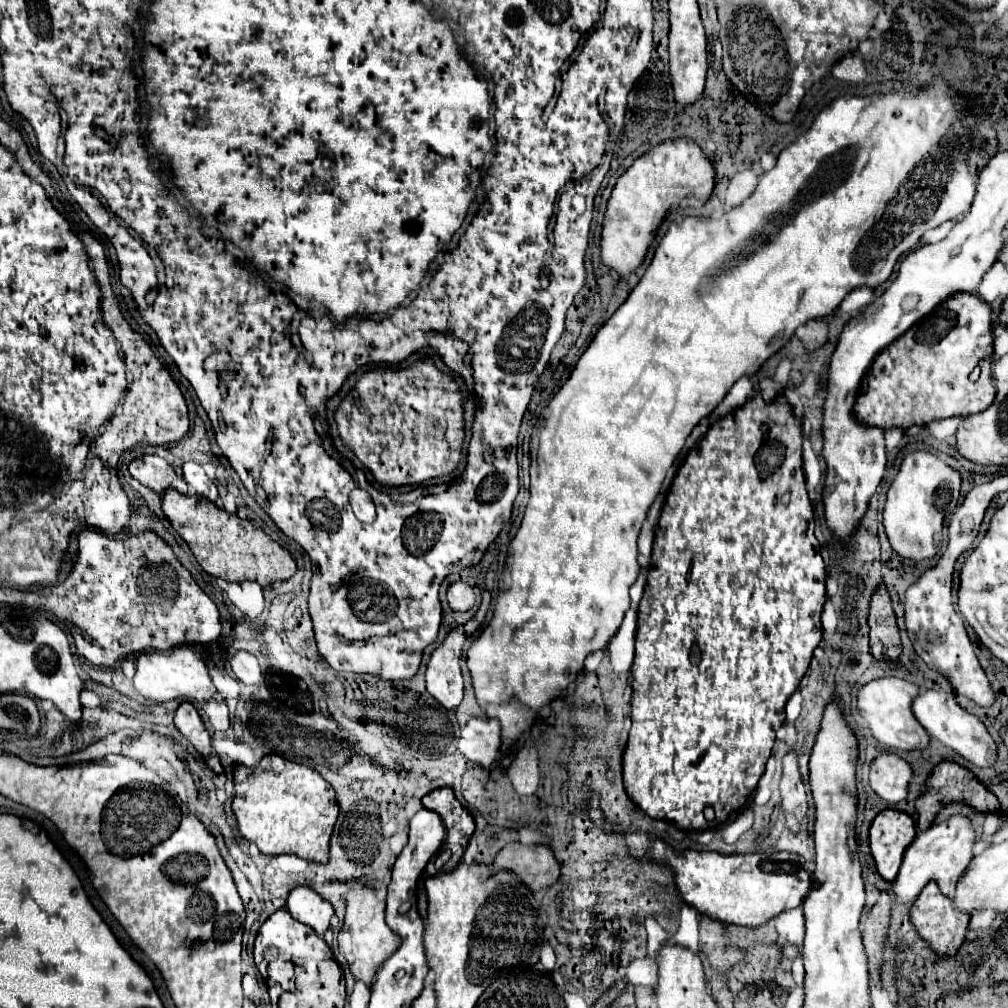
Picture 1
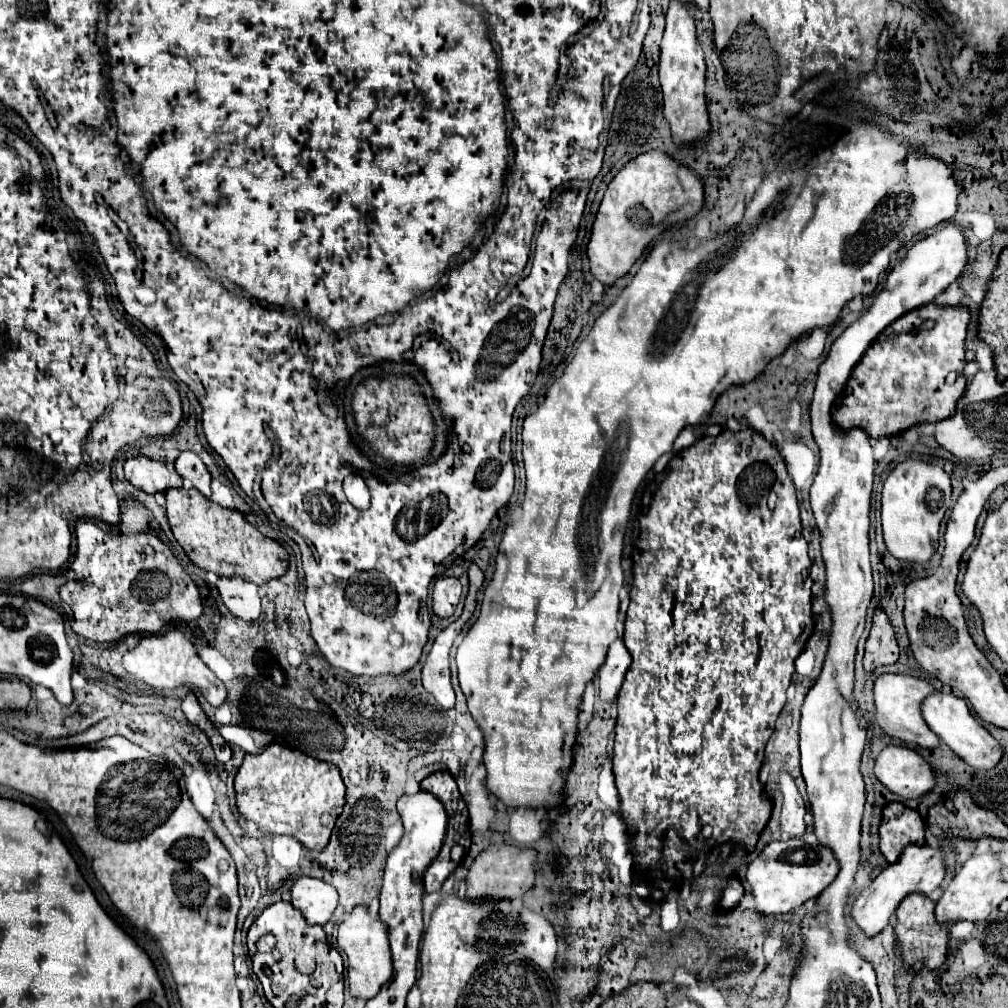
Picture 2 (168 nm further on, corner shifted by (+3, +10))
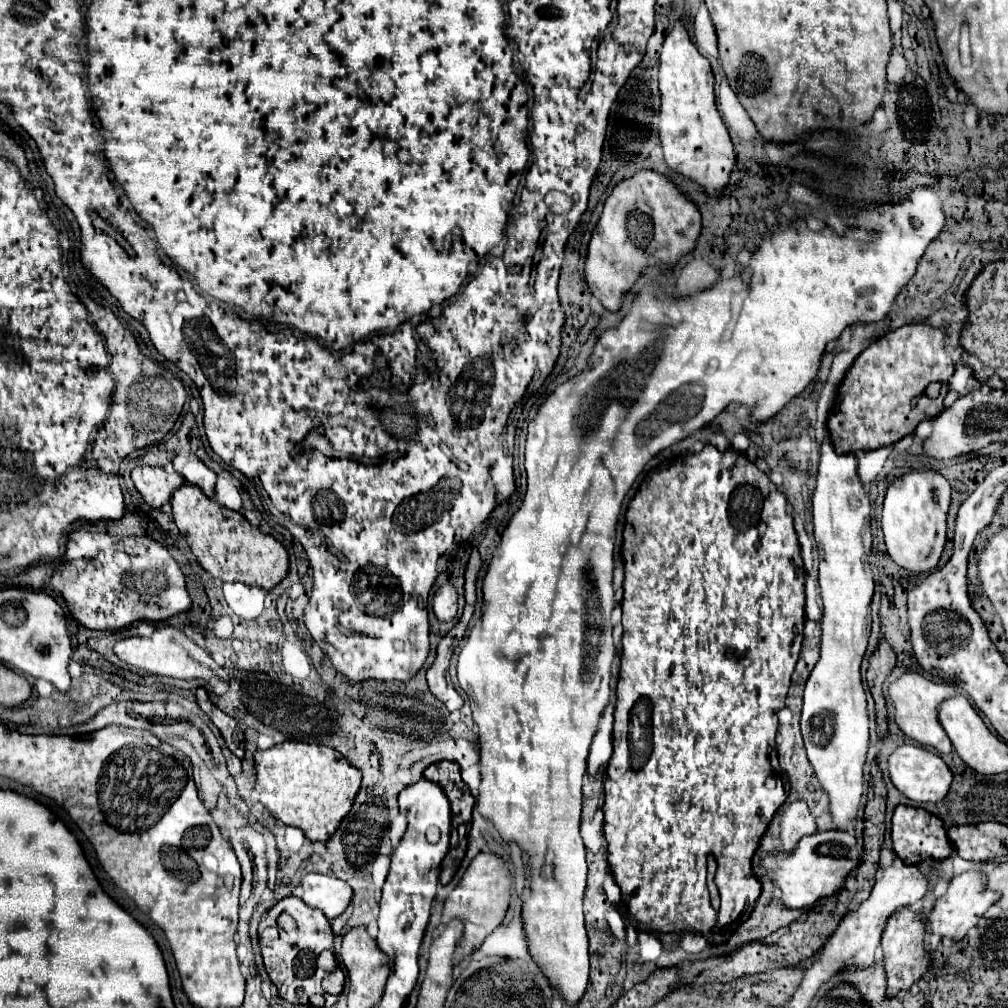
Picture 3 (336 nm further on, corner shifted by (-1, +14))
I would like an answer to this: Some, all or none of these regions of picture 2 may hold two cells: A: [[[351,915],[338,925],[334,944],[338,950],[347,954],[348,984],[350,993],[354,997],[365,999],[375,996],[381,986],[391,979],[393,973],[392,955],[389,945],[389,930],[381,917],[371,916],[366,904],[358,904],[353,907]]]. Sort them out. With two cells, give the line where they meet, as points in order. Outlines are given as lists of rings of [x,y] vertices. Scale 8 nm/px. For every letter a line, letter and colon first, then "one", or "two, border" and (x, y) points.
A: one

